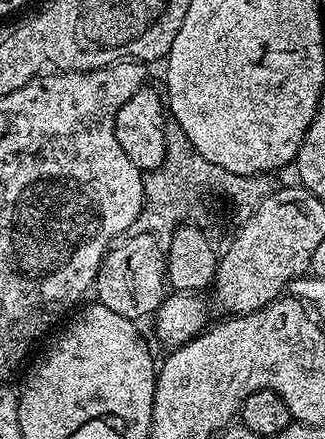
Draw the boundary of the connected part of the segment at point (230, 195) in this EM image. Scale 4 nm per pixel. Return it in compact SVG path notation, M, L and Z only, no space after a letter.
M168 118L165 125L165 161L157 170L148 171L143 177L143 207L142 213L135 223L137 233L148 231L151 234L170 235L181 224L194 222L195 226L210 228L213 215L203 205L199 193L211 191L217 193L234 204L234 211L242 220L248 219L257 211L266 197L271 197L285 186L284 180L279 179L276 172L263 172L257 175L241 175L230 173L221 165L205 160L185 137L181 125Z

